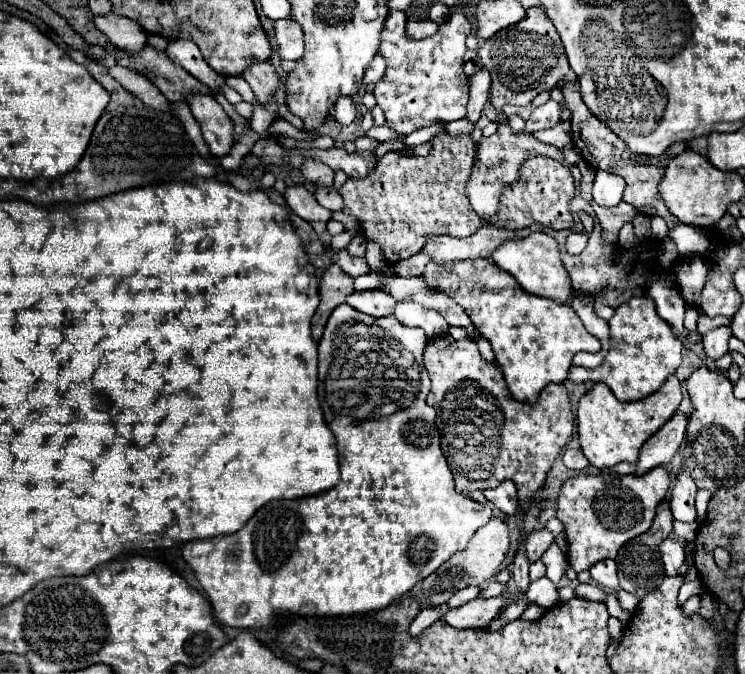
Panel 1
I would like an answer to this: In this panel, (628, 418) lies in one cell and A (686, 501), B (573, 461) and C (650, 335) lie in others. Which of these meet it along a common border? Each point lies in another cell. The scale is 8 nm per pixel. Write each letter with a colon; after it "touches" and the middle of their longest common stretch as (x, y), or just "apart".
A: apart
B: touches (584, 456)
C: touches (632, 400)

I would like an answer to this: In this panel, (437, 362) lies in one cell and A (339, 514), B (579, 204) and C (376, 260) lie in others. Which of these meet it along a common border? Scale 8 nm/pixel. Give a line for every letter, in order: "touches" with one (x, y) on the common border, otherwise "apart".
A: touches (436, 425)
B: apart
C: apart

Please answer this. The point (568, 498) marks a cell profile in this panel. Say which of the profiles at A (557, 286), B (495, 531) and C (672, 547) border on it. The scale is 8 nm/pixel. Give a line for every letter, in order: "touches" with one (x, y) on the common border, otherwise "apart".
A: apart
B: apart
C: apart

